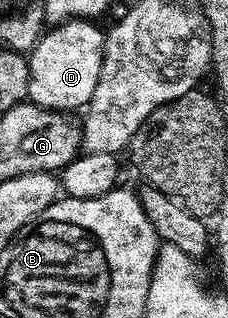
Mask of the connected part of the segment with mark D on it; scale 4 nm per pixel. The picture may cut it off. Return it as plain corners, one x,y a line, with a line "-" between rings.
73,18
49,27
41,35
33,46
31,52
27,53
29,66
29,90
27,99
33,104
58,110
59,112
75,113
76,108
83,109
94,94
94,86
98,86
98,74
102,74
102,58
104,57
105,29
99,28
99,23
88,18

